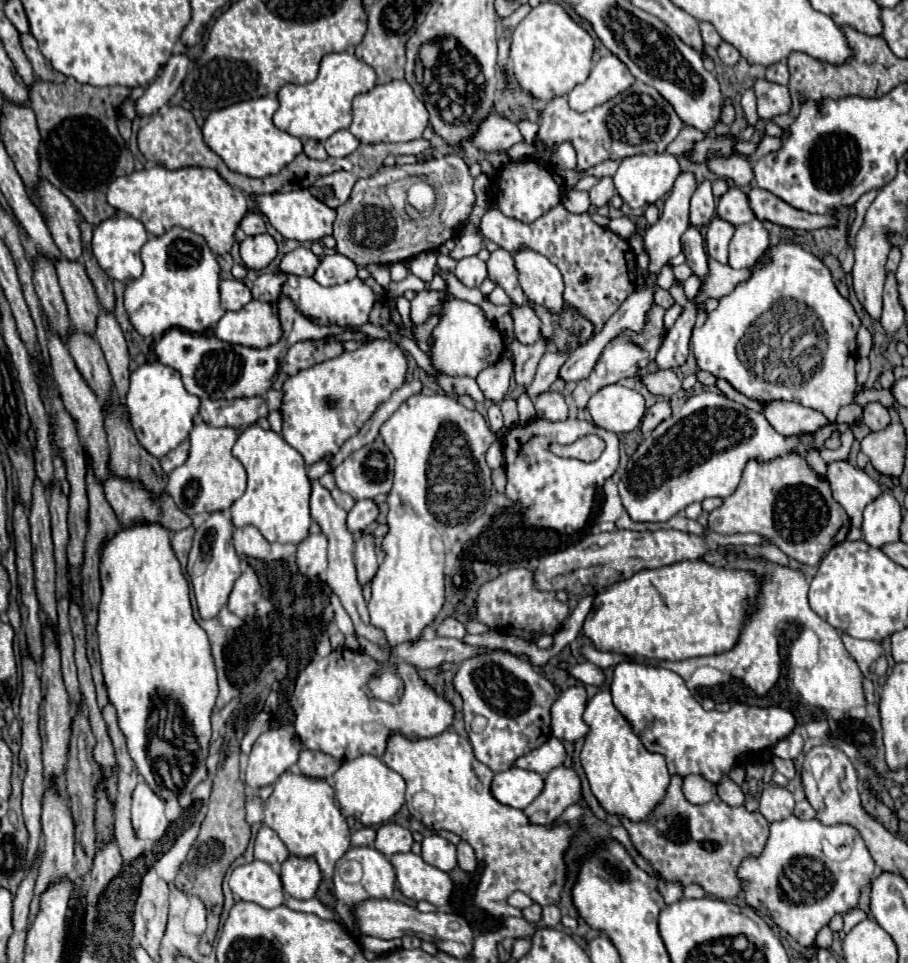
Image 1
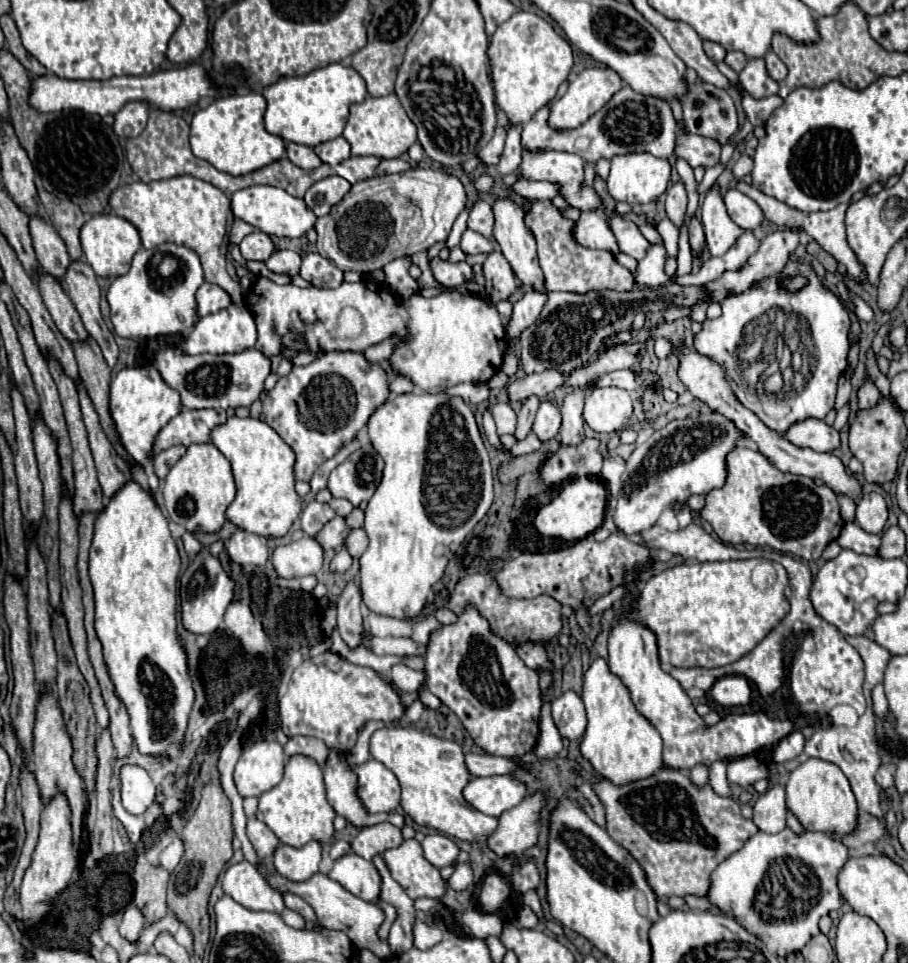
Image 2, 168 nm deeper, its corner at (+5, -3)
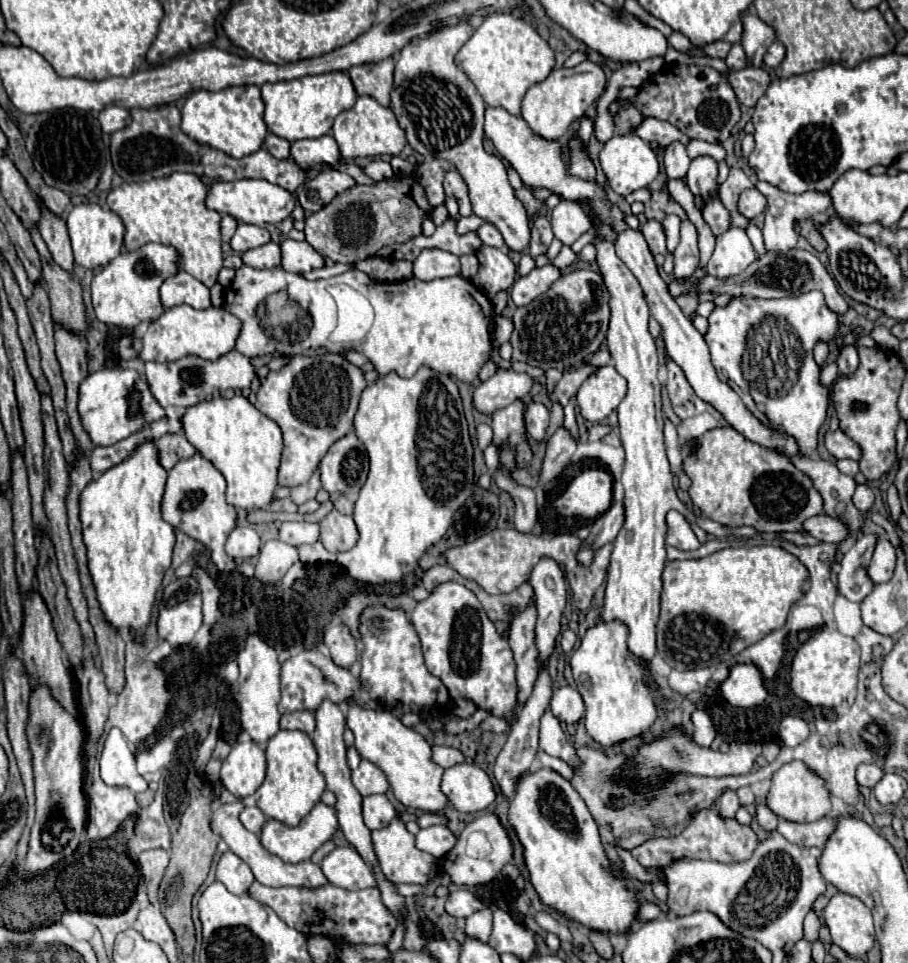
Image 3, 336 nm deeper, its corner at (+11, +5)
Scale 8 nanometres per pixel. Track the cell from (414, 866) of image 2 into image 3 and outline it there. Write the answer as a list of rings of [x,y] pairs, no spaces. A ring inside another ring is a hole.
[[[394,819],[384,829],[372,831],[372,841],[374,841],[374,851],[380,861],[380,867],[390,881],[394,883],[426,883],[428,881],[428,873],[430,873],[434,857],[414,847],[414,835],[406,831],[400,819]]]

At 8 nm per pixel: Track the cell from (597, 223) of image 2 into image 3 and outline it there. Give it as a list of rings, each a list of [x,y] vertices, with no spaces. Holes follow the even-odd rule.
[[[560,201],[552,211],[552,231],[564,243],[572,245],[582,233],[588,233],[594,223],[590,215],[582,209],[580,203],[574,201]]]

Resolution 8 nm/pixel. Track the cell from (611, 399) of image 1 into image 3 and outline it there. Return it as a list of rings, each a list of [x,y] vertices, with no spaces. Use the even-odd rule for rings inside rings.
[[[612,365],[600,367],[582,383],[578,391],[578,407],[582,417],[590,423],[606,421],[606,417],[618,407],[624,391],[624,377]]]

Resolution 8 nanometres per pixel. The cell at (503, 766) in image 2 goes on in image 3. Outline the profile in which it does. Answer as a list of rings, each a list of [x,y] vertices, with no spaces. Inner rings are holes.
[[[434,745],[434,747],[432,747],[432,757],[434,757],[434,761],[436,761],[438,765],[442,765],[444,769],[454,767],[454,765],[458,765],[458,763],[464,763],[462,751],[458,751],[458,749],[454,749],[454,747],[438,747],[438,745]]]

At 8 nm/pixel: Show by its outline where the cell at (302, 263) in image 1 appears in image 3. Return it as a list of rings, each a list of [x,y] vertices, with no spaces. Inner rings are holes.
[[[268,241],[264,247],[256,247],[256,249],[250,249],[250,251],[242,253],[242,261],[246,265],[260,267],[260,269],[264,269],[264,267],[268,267],[268,269],[278,267],[280,259],[282,259],[280,245],[274,243],[274,241]]]

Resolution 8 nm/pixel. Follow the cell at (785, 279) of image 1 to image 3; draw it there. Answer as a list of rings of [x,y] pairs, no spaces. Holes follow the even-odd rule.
[[[808,291],[792,299],[746,299],[732,297],[728,305],[714,307],[708,317],[708,331],[704,341],[710,347],[712,363],[718,377],[728,383],[748,409],[770,427],[792,435],[804,457],[810,457],[818,445],[818,431],[828,411],[828,387],[820,383],[820,367],[814,361],[812,349],[818,341],[830,345],[836,341],[840,329],[840,315],[836,315],[824,301],[820,291]]]

